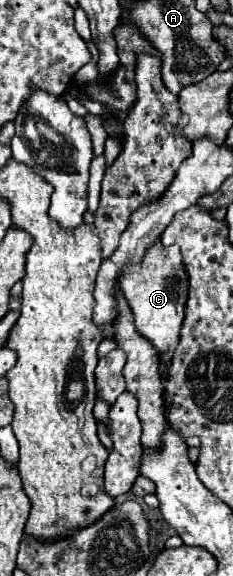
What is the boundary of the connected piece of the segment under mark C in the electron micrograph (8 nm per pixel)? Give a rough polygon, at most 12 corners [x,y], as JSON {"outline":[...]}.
{"outline":[[161,240],[119,286],[135,326],[169,362],[179,342],[187,272]]}

